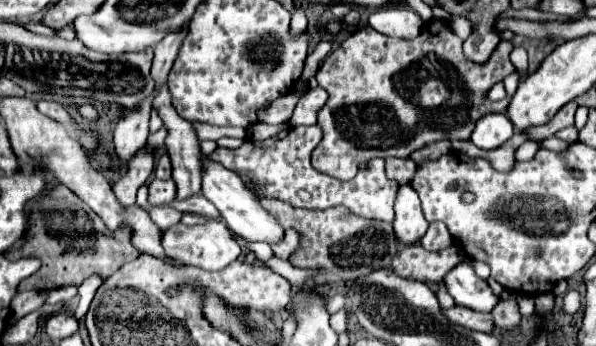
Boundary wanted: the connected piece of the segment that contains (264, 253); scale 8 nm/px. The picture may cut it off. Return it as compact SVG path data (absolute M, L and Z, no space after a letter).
M248 243L248 249L258 257L258 259L262 259L262 261L266 261L266 259L272 259L272 249L270 249L270 245L266 245L266 243Z

